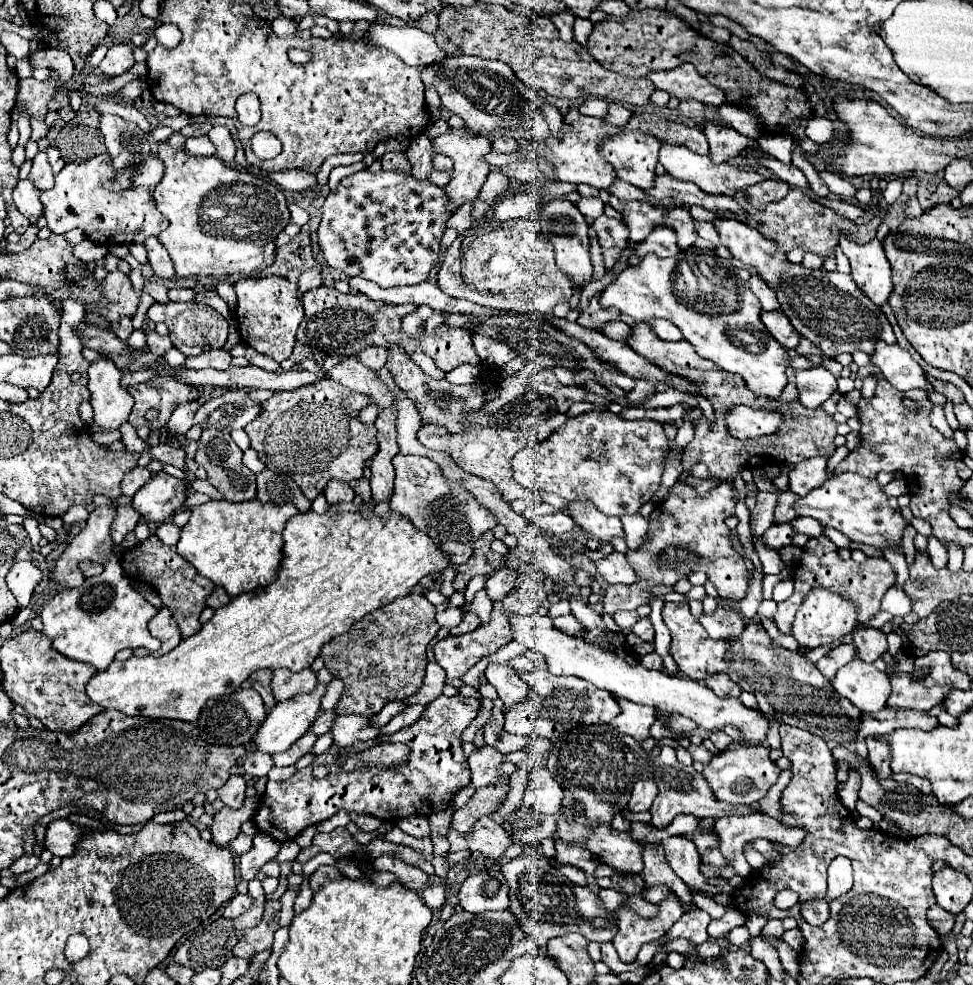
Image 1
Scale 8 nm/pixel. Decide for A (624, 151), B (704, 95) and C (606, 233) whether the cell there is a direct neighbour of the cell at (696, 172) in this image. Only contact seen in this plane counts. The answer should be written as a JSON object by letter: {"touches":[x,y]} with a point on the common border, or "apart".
{"A":{"touches":[658,151]},"B":"apart","C":"apart"}

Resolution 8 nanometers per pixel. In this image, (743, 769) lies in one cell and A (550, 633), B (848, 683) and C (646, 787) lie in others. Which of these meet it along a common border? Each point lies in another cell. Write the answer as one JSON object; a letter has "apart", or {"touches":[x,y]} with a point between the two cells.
{"A":{"touches":[750,743]},"B":"apart","C":"apart"}

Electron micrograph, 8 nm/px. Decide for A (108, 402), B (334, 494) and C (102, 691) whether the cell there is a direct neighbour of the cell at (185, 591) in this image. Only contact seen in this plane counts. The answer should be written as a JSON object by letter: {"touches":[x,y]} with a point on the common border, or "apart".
{"A":"apart","B":"apart","C":{"touches":[192,634]}}

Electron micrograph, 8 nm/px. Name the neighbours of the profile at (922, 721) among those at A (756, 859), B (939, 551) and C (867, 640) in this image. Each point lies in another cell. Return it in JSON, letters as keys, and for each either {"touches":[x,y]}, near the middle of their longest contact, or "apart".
{"A":"apart","B":"apart","C":"apart"}

